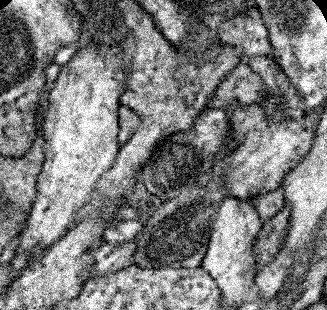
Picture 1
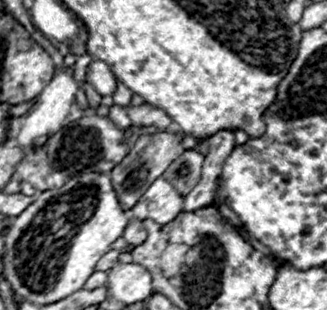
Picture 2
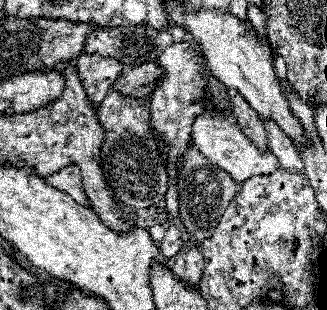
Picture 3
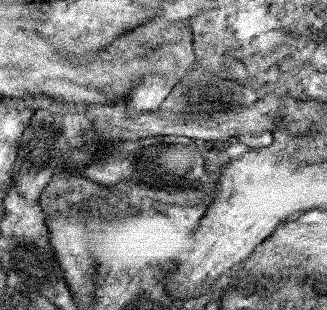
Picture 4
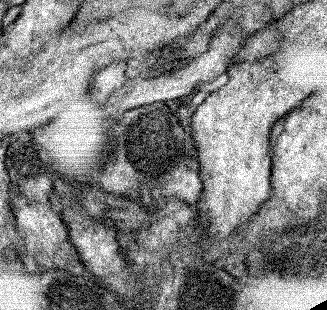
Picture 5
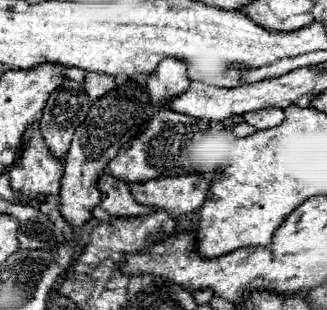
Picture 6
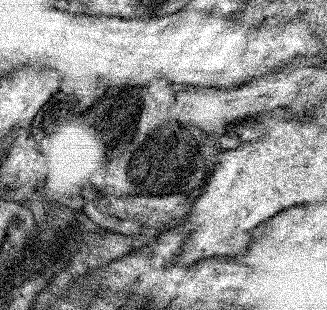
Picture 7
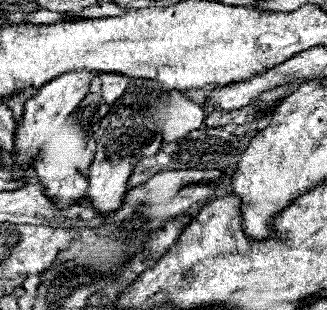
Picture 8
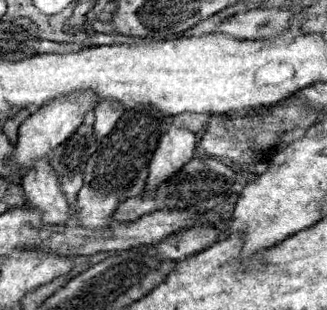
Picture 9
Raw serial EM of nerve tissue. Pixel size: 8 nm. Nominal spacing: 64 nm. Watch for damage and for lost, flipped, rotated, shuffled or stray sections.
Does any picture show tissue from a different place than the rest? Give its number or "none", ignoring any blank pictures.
2

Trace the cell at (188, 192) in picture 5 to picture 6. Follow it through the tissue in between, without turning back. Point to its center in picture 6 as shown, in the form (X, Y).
(180, 195)

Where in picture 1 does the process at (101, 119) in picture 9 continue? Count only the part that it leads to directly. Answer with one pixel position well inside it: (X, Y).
(244, 118)

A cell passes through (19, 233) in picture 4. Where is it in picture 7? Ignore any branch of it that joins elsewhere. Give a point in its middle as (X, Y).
(22, 165)

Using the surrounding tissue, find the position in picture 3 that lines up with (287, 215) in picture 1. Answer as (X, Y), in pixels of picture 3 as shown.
(233, 87)

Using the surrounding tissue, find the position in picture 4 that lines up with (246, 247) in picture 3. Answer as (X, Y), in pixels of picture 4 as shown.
(269, 55)

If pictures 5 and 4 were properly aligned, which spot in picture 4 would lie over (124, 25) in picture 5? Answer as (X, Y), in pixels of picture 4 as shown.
(186, 54)

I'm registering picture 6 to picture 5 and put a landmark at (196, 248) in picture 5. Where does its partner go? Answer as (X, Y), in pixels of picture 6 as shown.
(171, 261)

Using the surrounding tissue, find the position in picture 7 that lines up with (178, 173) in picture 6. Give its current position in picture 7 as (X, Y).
(160, 192)

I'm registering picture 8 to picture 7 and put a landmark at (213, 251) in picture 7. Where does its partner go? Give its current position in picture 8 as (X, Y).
(262, 237)

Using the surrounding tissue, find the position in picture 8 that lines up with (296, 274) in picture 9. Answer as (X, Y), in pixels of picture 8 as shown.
(296, 245)

